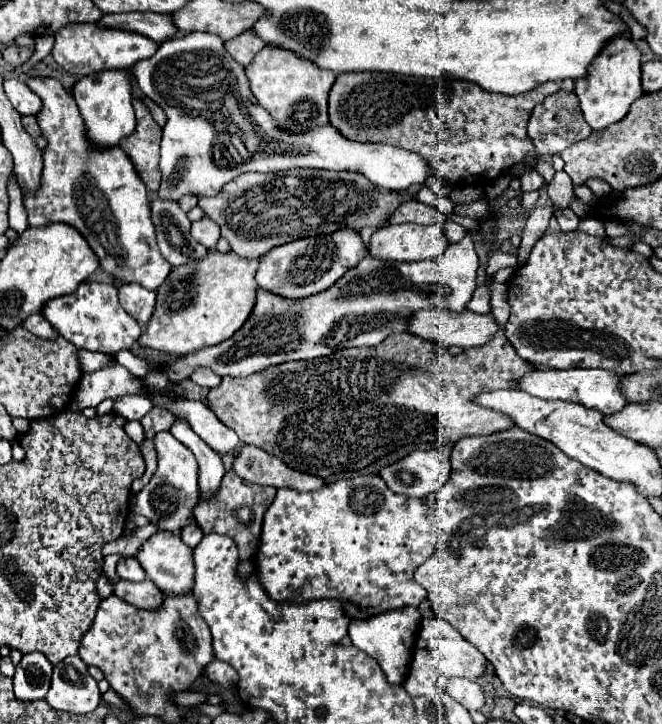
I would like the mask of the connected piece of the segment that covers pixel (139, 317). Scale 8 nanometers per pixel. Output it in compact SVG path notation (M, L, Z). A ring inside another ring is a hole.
M128 283L118 289L120 293L120 305L124 307L126 313L130 313L138 323L146 325L148 319L152 317L154 303L156 303L156 293L150 289L144 289L138 283Z

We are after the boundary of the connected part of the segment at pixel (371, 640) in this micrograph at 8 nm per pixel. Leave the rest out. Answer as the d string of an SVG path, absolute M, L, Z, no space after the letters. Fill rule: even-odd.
M402 607L398 611L386 611L386 615L374 615L374 619L356 619L348 625L348 635L352 643L366 655L378 661L386 679L390 683L402 683L406 671L410 669L410 655L414 653L414 639L420 631L420 609Z

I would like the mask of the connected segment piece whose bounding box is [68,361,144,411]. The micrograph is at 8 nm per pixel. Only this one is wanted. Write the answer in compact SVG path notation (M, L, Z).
M114 365L94 371L94 373L84 373L78 391L74 393L74 403L70 403L68 411L82 411L86 407L96 407L104 399L116 399L120 395L144 395L142 385L138 377L134 377L128 369Z

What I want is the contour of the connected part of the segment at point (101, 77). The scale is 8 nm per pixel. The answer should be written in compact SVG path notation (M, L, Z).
M102 71L102 73L92 73L88 77L82 77L74 85L72 95L76 99L76 105L80 109L86 127L86 139L90 141L92 147L104 147L104 149L114 147L122 137L134 131L136 117L132 109L128 71Z

